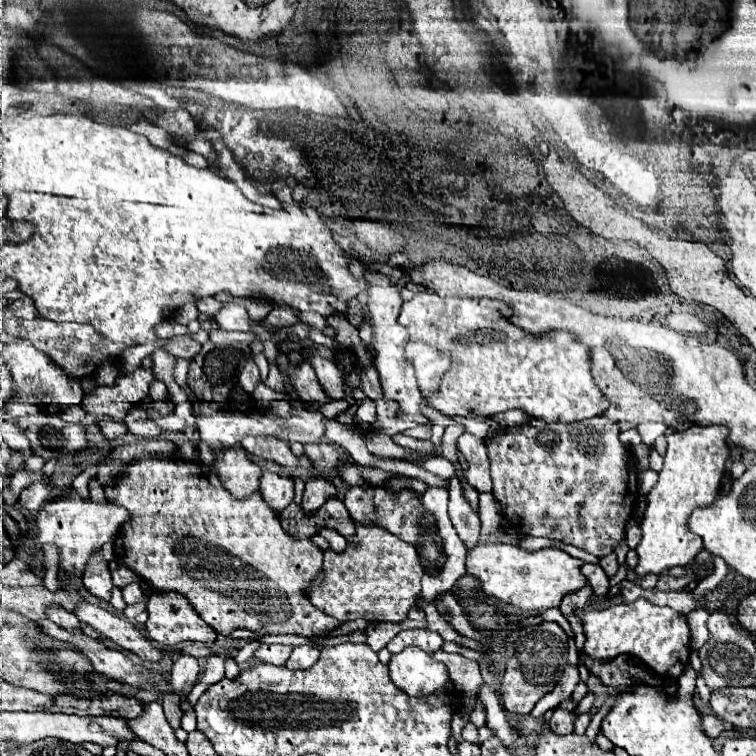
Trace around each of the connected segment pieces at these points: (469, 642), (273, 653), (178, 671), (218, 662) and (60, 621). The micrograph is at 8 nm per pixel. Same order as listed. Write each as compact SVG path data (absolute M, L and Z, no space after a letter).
M421 596L419 602L417 602L417 606L426 614L427 627L430 630L437 632L444 641L455 642L463 647L476 651L487 650L486 645L483 645L476 640L460 636L460 634L441 617L434 603L425 602L424 598Z
M263 644L255 656L261 660L261 662L267 662L267 664L275 664L275 666L283 666L285 660L289 658L293 646L283 646L283 644Z
M189 654L179 656L177 662L173 664L173 670L171 670L171 690L181 696L181 712L183 714L193 710L193 706L187 700L187 692L185 690L191 690L195 686L197 678L199 678L197 660L193 656L189 656Z
M216 654L208 658L201 678L201 680L207 684L205 691L211 684L225 677L224 663L228 658L231 658L228 654Z
M53 604L53 606L47 608L47 616L49 616L57 626L65 628L67 632L79 632L79 630L81 630L81 622L79 622L71 612L67 612L65 608L59 608L57 604Z

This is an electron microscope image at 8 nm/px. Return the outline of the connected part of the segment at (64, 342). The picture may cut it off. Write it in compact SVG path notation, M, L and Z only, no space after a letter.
M23 298L23 300L27 300L25 304L27 306L23 306L23 310L19 312L19 322L31 322L31 320L35 320L35 324L31 326L31 324L27 324L27 326L11 326L11 330L7 330L9 334L13 334L15 330L19 330L19 328L35 328L35 330L23 330L23 338L25 340L29 340L31 344L33 344L33 340L35 340L35 348L37 350L43 350L55 364L59 364L65 372L69 372L71 376L75 376L75 378L83 378L83 376L87 376L87 374L93 374L95 370L97 370L97 366L103 362L103 360L109 360L109 358L117 358L127 346L123 344L113 344L113 342L109 342L109 340L105 340L105 338L101 338L91 326L87 326L87 324L75 324L75 322L71 322L71 324L57 324L57 322L51 322L51 320L45 320L45 318L41 318L37 312L35 312L35 308L31 310L29 308L29 302L31 302L31 298Z

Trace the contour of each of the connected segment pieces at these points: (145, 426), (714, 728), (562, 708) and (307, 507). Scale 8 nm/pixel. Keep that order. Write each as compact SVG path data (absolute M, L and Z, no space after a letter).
M145 420L145 422L131 422L129 424L129 432L139 436L139 438L159 438L161 436L161 430L149 420Z
M703 714L701 716L701 726L703 726L705 736L709 736L709 738L717 738L721 734L721 730L723 730L721 720L717 716L713 716L713 714Z
M565 700L561 702L555 710L553 710L553 716L549 720L549 728L553 734L559 734L559 736L567 736L573 732L573 722L575 722L575 716L573 716L573 708L577 704L573 700Z
M309 478L305 484L305 492L303 492L303 500L301 500L301 508L305 514L311 514L315 510L319 510L325 500L331 496L335 496L335 486L331 482L327 482L325 478Z

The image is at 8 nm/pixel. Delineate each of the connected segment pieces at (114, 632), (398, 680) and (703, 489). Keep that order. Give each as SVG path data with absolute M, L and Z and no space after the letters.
M77 602L73 614L89 624L93 630L97 630L99 634L111 638L115 644L135 652L141 660L145 662L157 662L161 658L161 648L153 646L153 642L149 642L139 628L135 628L127 618L119 618L115 614L111 614L105 608L99 608L97 604L91 602Z
M409 646L399 654L391 656L389 674L395 686L409 696L427 696L441 688L453 690L447 668L443 662L433 660L427 652L417 646Z
M723 426L713 428L689 428L681 432L671 432L667 436L665 462L659 472L657 484L647 494L647 510L641 520L641 542L635 548L639 554L639 564L635 568L637 576L665 574L675 566L687 566L703 548L703 542L689 532L687 518L693 508L701 504L711 504L717 496L721 476L725 472L725 462L729 458L729 448L725 444L727 430Z

